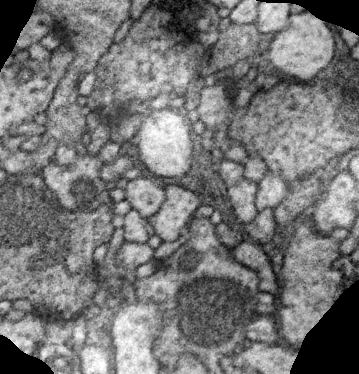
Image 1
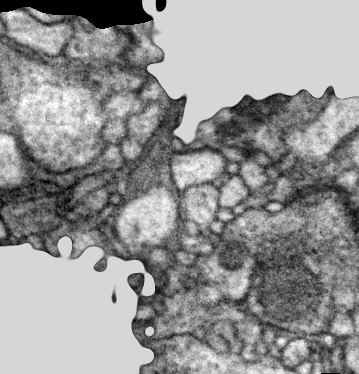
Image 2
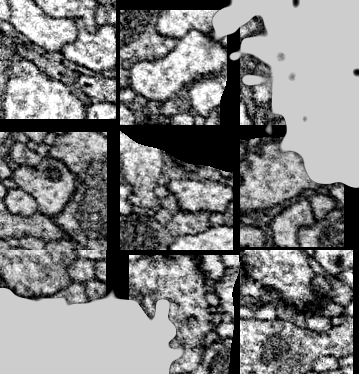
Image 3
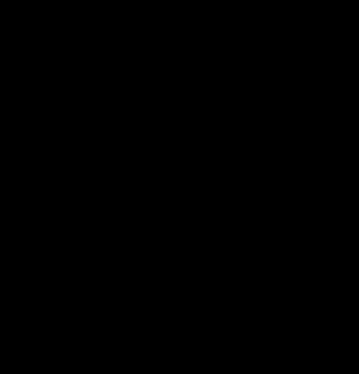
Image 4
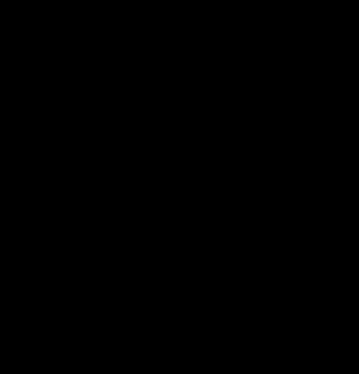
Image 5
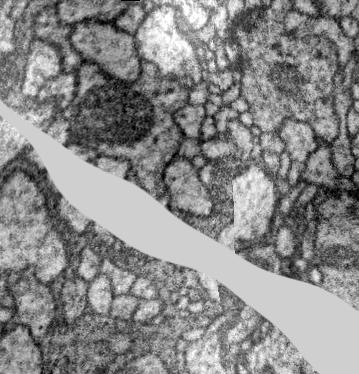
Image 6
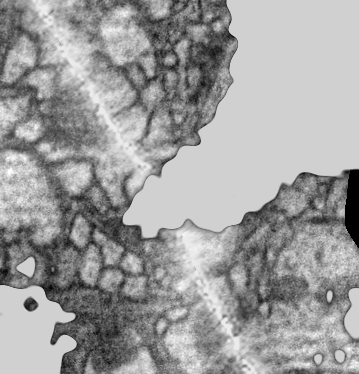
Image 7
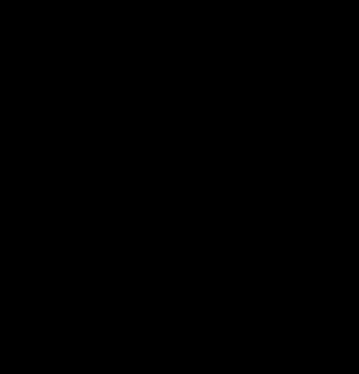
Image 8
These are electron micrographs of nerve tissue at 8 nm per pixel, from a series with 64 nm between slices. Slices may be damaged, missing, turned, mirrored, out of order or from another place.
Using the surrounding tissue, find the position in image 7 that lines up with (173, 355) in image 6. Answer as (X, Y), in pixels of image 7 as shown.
(153, 334)

